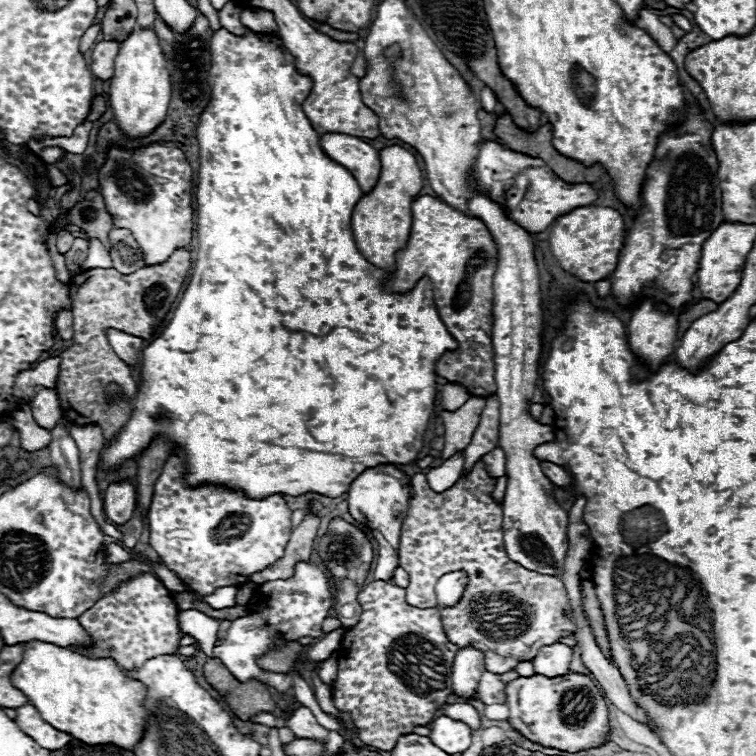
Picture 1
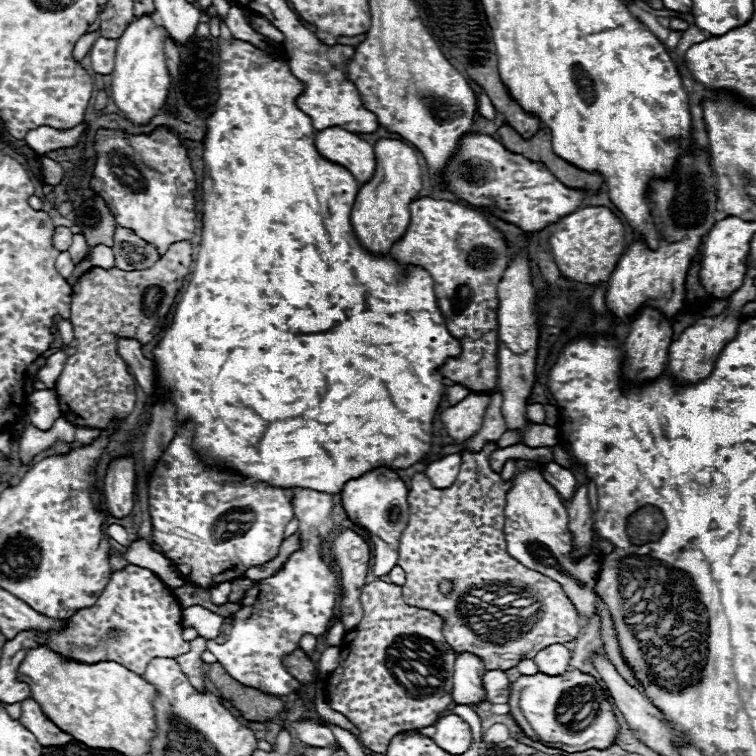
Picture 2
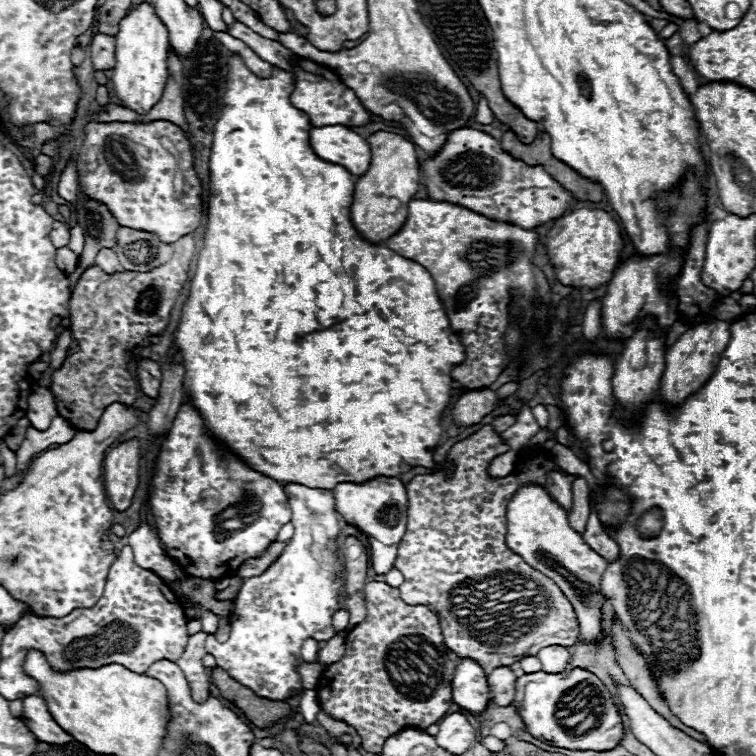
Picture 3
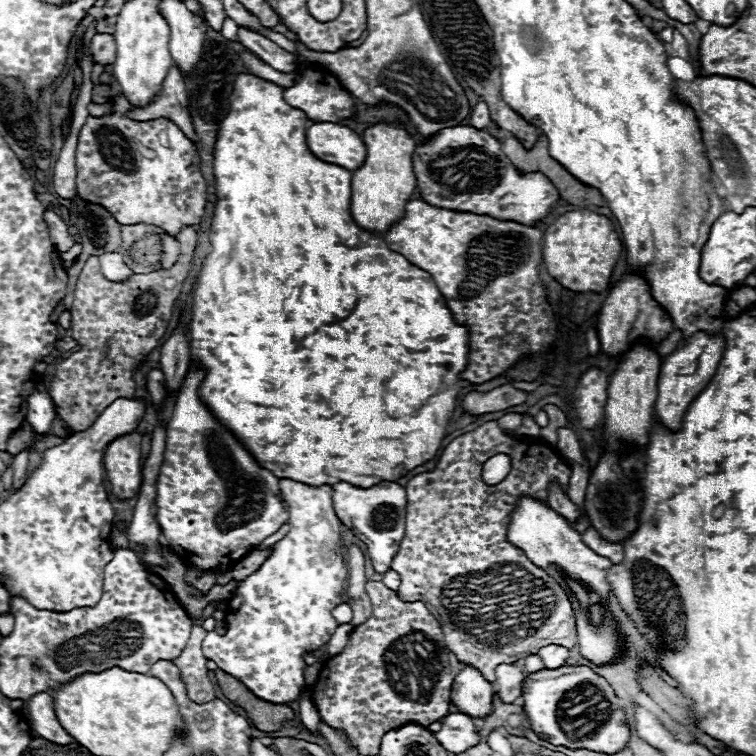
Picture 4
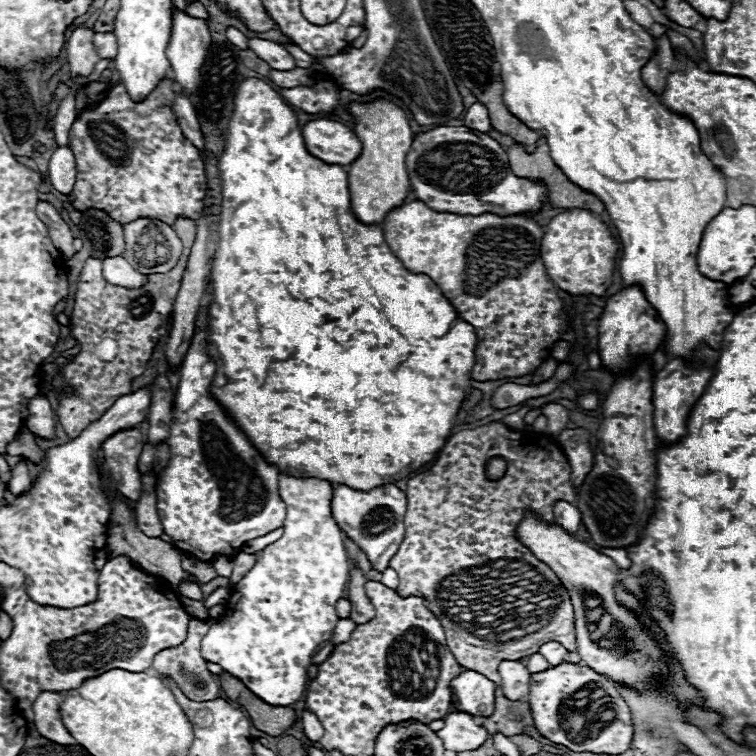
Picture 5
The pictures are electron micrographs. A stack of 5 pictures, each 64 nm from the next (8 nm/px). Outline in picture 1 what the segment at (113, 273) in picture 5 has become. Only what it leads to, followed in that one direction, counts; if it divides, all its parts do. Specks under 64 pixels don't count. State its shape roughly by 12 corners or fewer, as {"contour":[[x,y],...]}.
{"contour":[[88,240],[88,258],[82,268],[112,268],[108,250]]}

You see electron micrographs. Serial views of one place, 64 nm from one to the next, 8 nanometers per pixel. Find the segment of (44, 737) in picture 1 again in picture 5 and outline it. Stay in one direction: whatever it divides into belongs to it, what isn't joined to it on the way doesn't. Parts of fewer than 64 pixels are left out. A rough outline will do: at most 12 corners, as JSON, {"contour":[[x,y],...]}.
{"contour":[[42,692],[34,704],[36,730],[56,744],[76,740],[60,720],[62,692]]}

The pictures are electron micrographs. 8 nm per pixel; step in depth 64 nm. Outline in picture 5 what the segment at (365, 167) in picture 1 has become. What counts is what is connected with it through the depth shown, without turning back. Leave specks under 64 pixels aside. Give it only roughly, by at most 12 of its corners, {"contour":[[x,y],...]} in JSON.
{"contour":[[316,118],[302,128],[308,152],[350,166],[360,138],[340,122]]}

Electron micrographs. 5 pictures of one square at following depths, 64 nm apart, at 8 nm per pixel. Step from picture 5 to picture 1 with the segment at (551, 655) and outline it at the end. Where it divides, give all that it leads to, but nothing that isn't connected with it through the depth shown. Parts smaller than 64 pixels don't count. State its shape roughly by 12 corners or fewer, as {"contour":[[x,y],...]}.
{"contour":[[542,646],[532,662],[536,674],[554,678],[568,672],[572,648]]}

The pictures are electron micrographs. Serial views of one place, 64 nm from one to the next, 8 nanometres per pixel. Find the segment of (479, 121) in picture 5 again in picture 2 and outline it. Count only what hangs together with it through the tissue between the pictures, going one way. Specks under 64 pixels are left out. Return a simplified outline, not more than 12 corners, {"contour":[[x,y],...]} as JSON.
{"contour":[[482,92],[478,100],[478,114],[494,120],[496,108]]}

